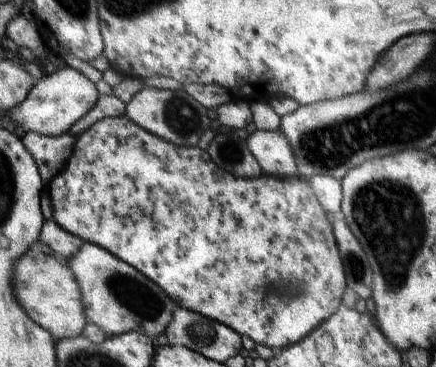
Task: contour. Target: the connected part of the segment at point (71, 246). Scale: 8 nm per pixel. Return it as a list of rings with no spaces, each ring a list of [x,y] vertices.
[[[53,219],[44,222],[39,239],[53,251],[55,256],[62,256],[67,261],[76,255],[84,243],[81,237],[68,233]]]

